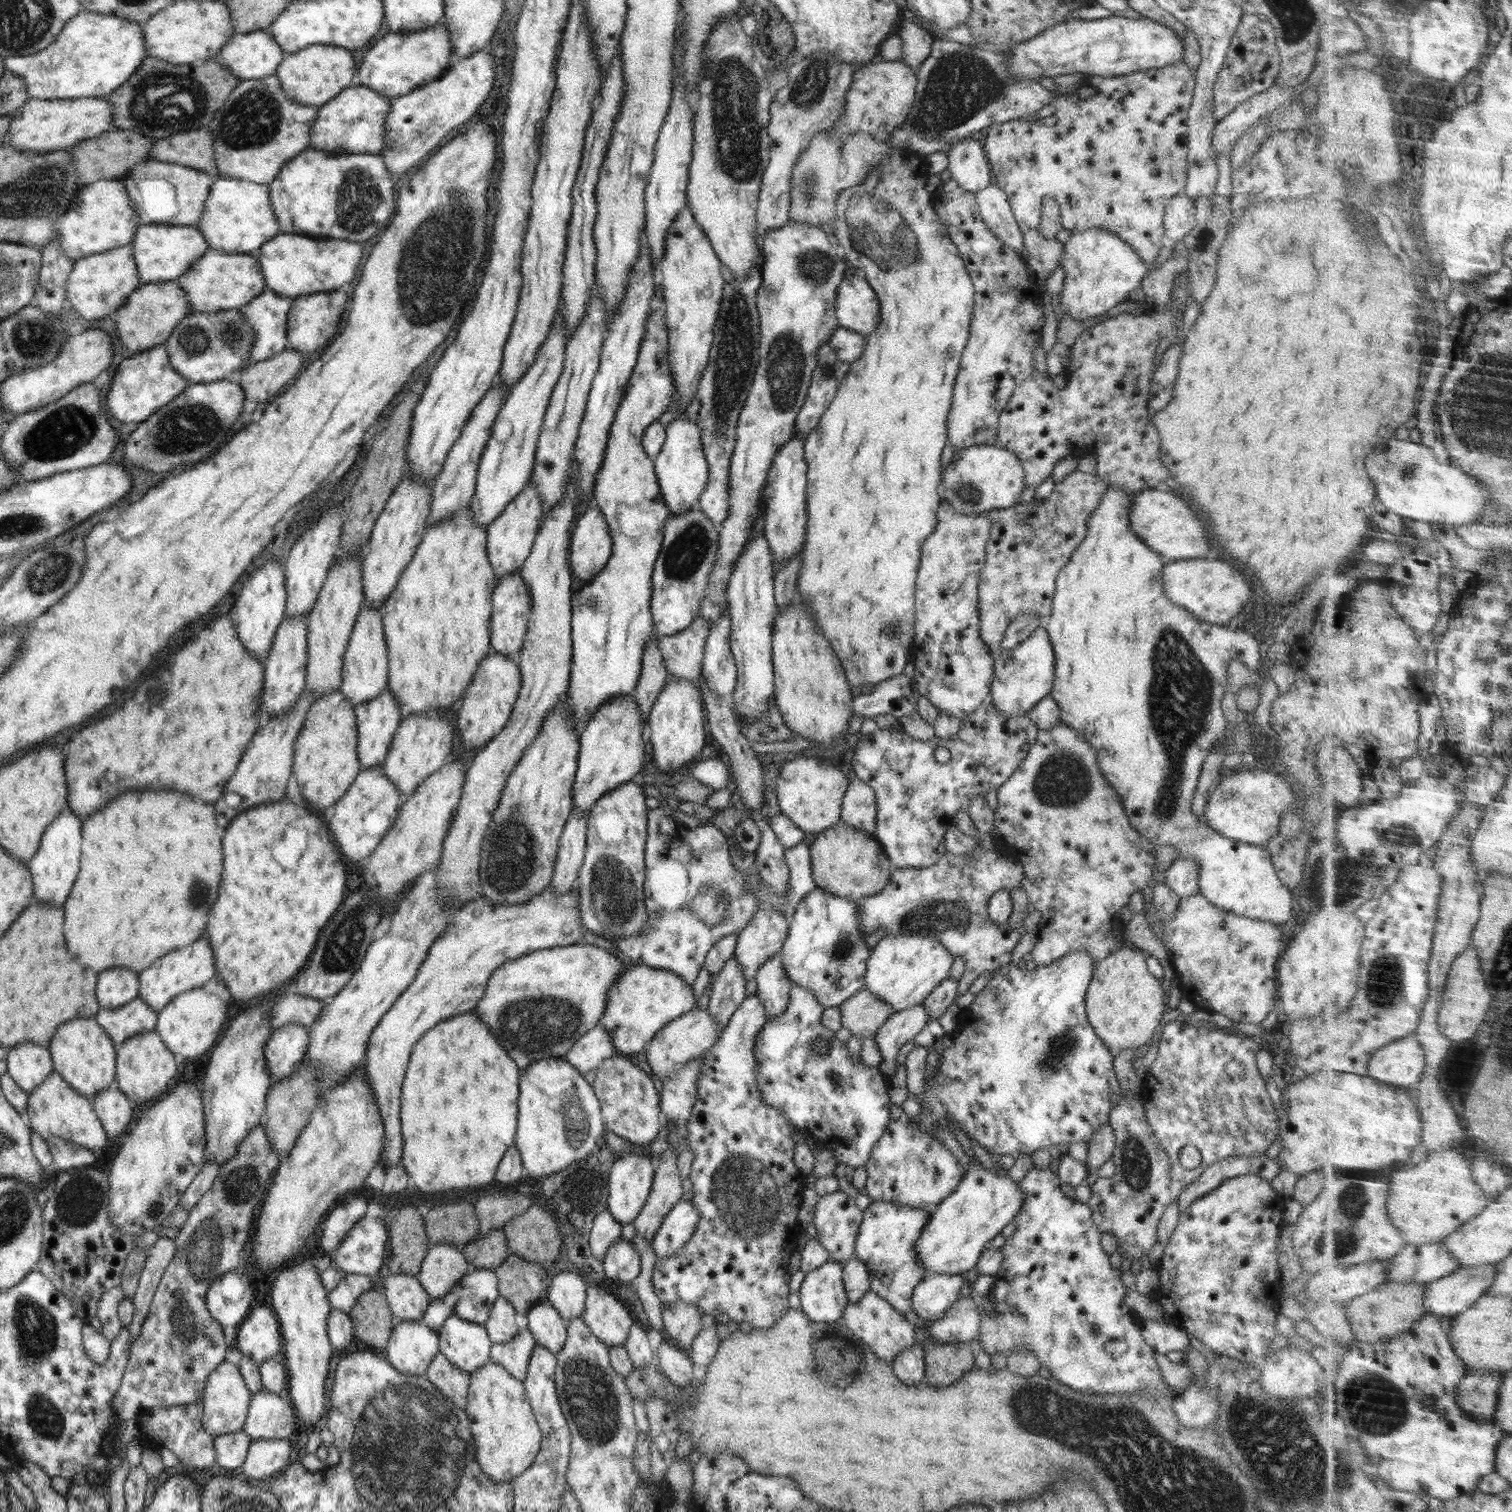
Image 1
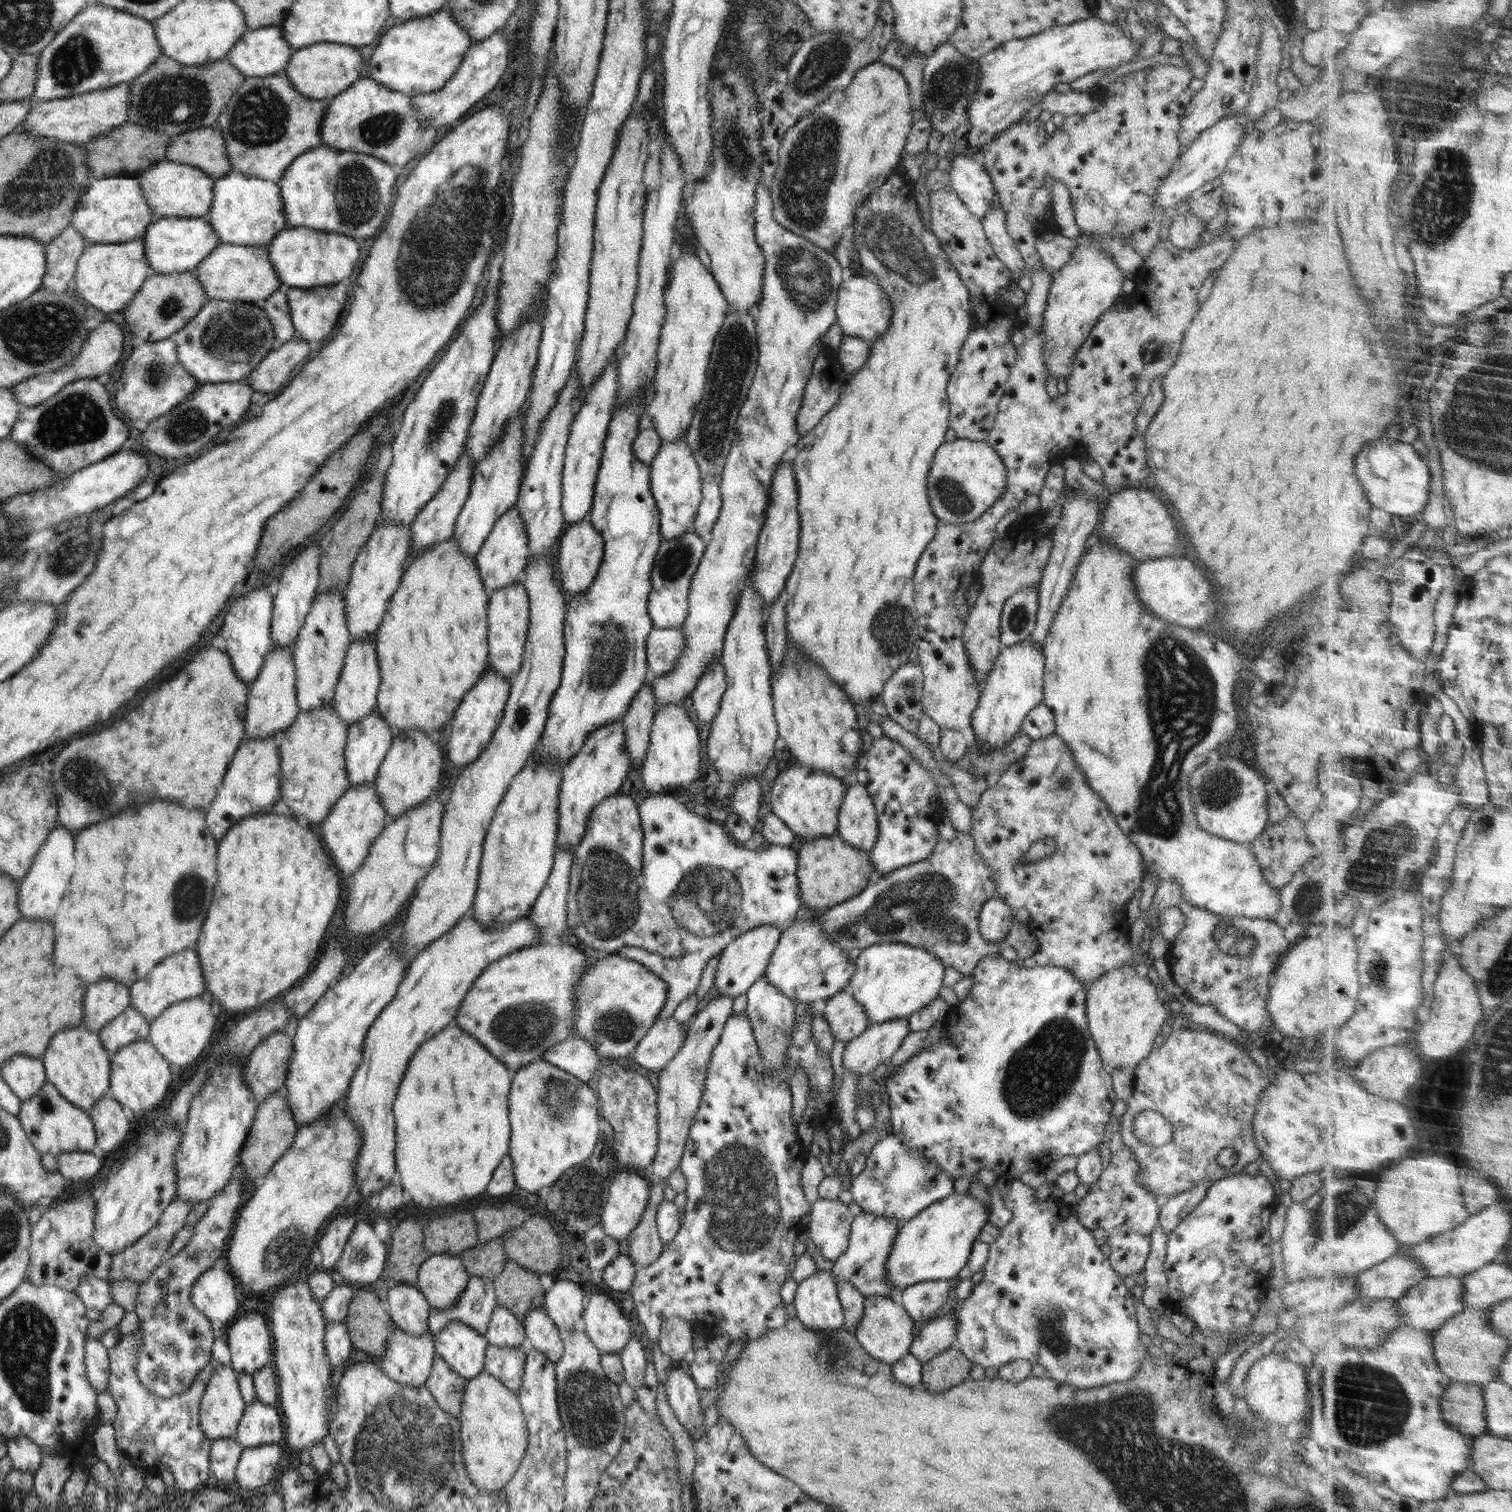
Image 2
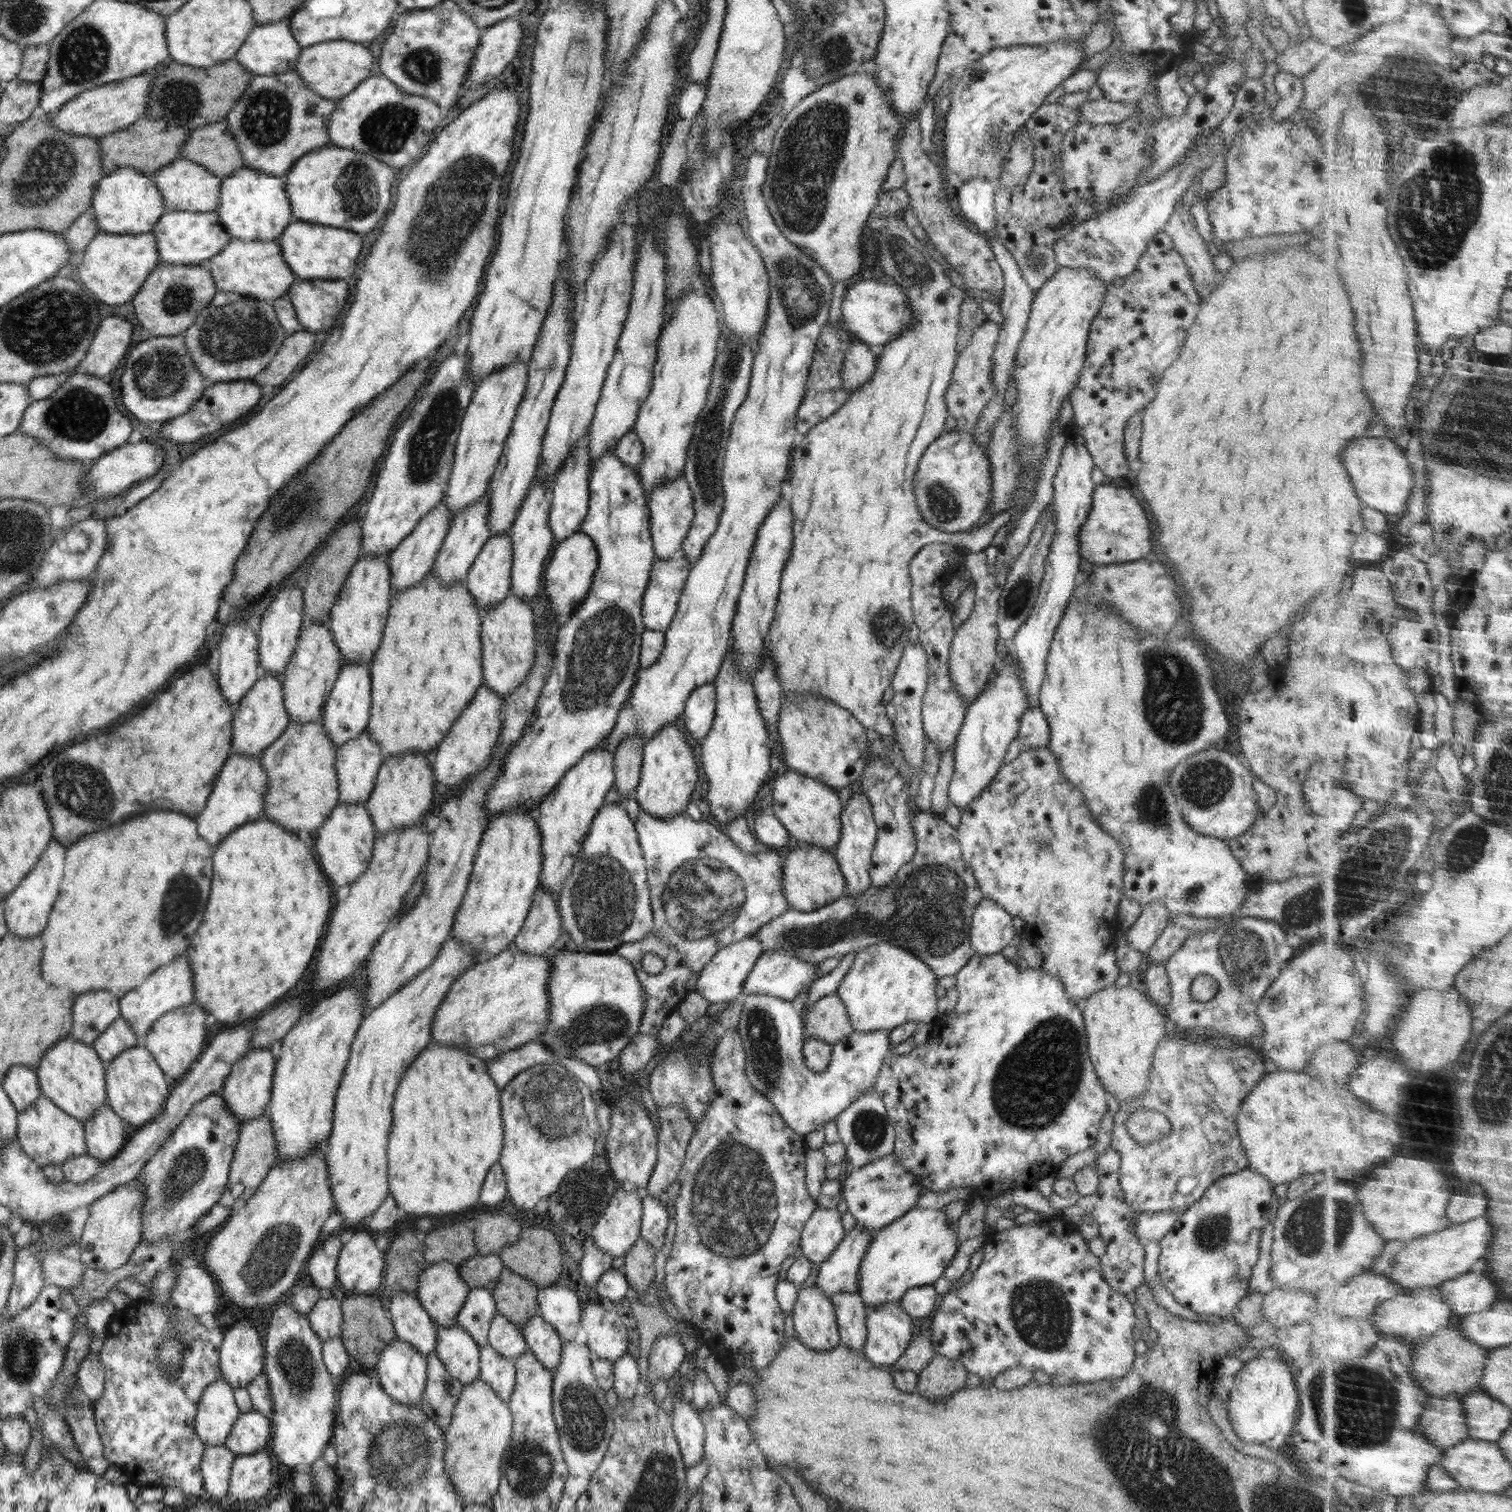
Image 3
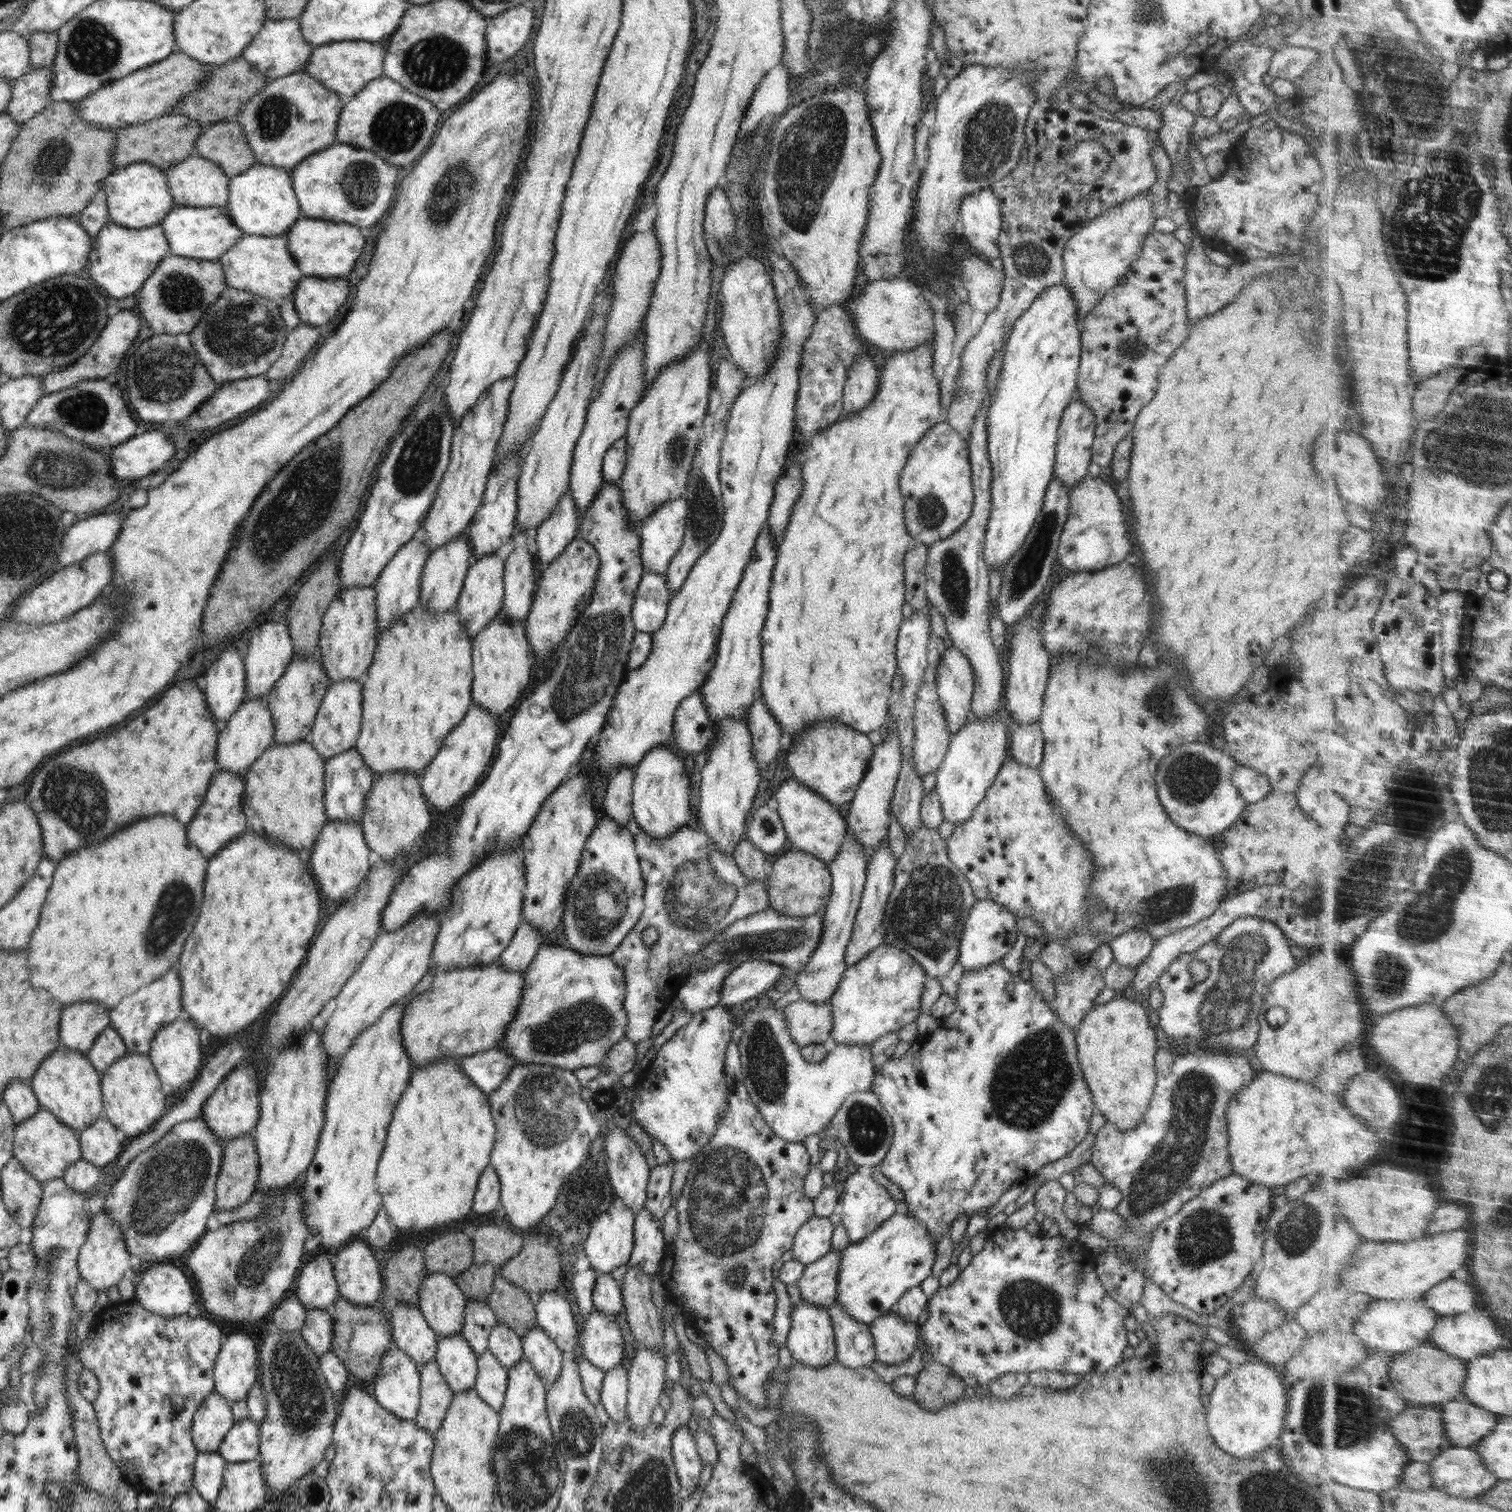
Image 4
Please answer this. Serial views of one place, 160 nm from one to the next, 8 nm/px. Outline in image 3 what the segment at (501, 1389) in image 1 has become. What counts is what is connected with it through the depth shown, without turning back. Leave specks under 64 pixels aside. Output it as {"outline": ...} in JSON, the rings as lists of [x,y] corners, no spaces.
{"outline":[[[478,1378],[464,1385],[452,1420],[444,1431],[445,1451],[444,1468],[455,1491],[468,1504],[487,1504],[498,1490],[504,1472],[502,1459],[508,1448],[513,1418],[504,1403],[494,1393],[494,1388]]]}

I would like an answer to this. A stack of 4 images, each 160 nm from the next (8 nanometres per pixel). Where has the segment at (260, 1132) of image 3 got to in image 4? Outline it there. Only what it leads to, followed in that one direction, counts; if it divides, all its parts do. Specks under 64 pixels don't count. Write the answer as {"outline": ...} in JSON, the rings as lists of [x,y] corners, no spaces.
{"outline":[[[240,1136],[227,1141],[216,1181],[214,1211],[242,1206],[256,1192],[259,1181],[255,1138]]]}

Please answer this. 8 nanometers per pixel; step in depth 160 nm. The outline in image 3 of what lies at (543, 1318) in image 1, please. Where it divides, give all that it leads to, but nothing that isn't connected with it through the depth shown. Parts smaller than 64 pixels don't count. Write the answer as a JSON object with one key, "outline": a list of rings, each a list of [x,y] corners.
{"outline":[[[538,1313],[521,1329],[527,1350],[532,1351],[538,1362],[554,1374],[560,1364],[563,1347],[558,1333]]]}

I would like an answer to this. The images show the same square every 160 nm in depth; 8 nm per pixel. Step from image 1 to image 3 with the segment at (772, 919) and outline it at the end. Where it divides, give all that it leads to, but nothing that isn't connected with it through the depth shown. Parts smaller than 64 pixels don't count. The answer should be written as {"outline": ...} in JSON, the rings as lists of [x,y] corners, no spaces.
{"outline":[[[755,935],[745,936],[742,940],[721,948],[700,971],[695,984],[695,991],[709,1000],[712,1009],[720,1008],[725,1002],[735,1002],[742,997],[742,987],[751,968],[763,953],[762,943]]]}

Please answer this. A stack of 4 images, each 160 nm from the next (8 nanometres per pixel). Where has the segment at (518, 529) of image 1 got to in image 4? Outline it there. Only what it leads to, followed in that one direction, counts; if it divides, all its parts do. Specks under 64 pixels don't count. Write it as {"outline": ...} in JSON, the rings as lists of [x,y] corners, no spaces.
{"outline":[[[495,552],[473,560],[464,580],[461,595],[458,597],[459,619],[465,624],[466,632],[474,638],[486,625],[500,613],[504,598],[503,568],[505,562]]]}

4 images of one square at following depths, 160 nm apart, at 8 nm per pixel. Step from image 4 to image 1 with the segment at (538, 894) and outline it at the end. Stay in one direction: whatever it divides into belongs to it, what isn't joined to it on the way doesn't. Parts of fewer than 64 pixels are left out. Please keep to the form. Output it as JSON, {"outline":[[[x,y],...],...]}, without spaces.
{"outline":[[[623,694],[603,704],[579,732],[578,772],[574,777],[572,803],[576,813],[587,814],[594,804],[610,790],[632,782],[641,772],[644,762],[642,731],[648,727],[632,694]]]}

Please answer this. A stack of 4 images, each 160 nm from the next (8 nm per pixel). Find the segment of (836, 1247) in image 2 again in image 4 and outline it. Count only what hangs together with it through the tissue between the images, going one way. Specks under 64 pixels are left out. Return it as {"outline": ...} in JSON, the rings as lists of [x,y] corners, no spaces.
{"outline":[[[813,1216],[795,1234],[792,1254],[802,1264],[818,1261],[831,1251],[832,1231],[835,1226],[829,1217]]]}

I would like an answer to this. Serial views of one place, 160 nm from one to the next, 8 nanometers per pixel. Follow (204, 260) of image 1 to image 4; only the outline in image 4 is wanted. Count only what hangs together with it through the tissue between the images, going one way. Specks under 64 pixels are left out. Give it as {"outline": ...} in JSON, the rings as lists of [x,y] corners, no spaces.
{"outline":[[[243,233],[242,238],[230,250],[226,251],[218,262],[222,265],[228,287],[266,297],[279,305],[284,300],[293,300],[296,285],[305,276],[288,250],[288,241],[284,235],[269,237]]]}

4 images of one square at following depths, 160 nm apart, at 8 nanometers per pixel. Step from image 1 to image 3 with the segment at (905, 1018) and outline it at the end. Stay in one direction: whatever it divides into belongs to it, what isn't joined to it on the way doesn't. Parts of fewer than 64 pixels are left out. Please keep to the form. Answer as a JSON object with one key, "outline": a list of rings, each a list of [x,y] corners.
{"outline":[[[746,994],[742,995],[740,1000],[743,1009],[737,1031],[746,1049],[745,1075],[750,1084],[774,1105],[782,1120],[796,1134],[804,1136],[815,1130],[823,1130],[824,1125],[830,1120],[835,1120],[843,1110],[852,1104],[852,1101],[863,1093],[868,1093],[875,1086],[884,1059],[892,1054],[889,1041],[890,1030],[854,1031],[833,1045],[832,1056],[826,1070],[814,1072],[804,1064],[801,1055],[804,1028],[800,1006],[793,1001],[766,994]]]}

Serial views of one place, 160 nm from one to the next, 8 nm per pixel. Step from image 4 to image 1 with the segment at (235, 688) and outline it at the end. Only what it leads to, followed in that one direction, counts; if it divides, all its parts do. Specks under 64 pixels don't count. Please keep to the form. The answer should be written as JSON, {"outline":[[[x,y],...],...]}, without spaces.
{"outline":[[[270,560],[256,564],[254,571],[250,573],[250,577],[243,584],[240,595],[234,604],[230,620],[235,626],[240,642],[243,647],[258,660],[264,662],[274,640],[274,635],[285,619],[285,608],[287,601],[287,592],[285,585],[284,564]]]}

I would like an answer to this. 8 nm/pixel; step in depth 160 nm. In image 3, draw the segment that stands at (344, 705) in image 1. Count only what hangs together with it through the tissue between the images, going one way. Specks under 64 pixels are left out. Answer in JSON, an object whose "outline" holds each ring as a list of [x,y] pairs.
{"outline":[[[320,720],[290,723],[260,755],[262,768],[268,775],[264,816],[296,834],[299,830],[311,833],[320,828],[340,800],[338,773],[334,766],[337,748]]]}

